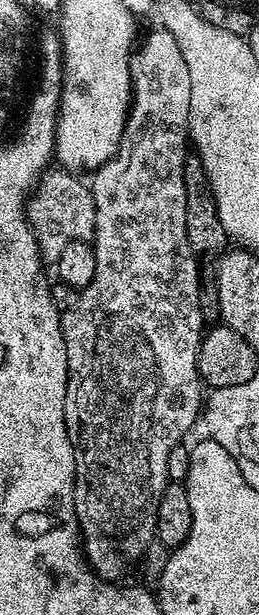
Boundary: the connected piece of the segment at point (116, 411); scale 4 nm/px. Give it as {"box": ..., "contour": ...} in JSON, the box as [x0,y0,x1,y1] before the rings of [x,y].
{"box":[62,27,205,583],"contour":[[[156,27],[147,38],[138,42],[137,48],[131,54],[131,109],[127,112],[127,122],[125,123],[125,131],[123,138],[119,144],[119,150],[113,155],[113,159],[109,159],[100,169],[94,170],[92,181],[89,181],[89,188],[93,195],[93,203],[95,204],[95,236],[93,238],[93,248],[96,255],[96,271],[93,272],[93,279],[78,294],[75,306],[71,310],[62,314],[63,322],[63,338],[65,339],[65,355],[67,356],[67,390],[65,391],[65,427],[67,434],[71,440],[73,447],[73,455],[75,456],[75,514],[79,520],[79,536],[81,538],[81,548],[84,557],[87,559],[88,565],[91,566],[96,577],[108,582],[115,583],[120,580],[119,577],[127,569],[127,561],[138,562],[151,540],[155,539],[155,524],[157,523],[157,507],[161,503],[161,495],[168,487],[167,464],[169,463],[169,451],[173,451],[173,447],[177,447],[184,440],[183,436],[190,431],[195,425],[195,420],[200,420],[201,410],[205,405],[205,386],[199,379],[199,368],[197,367],[197,355],[199,354],[199,342],[202,341],[205,332],[205,324],[203,325],[204,306],[201,304],[201,276],[199,277],[199,265],[196,254],[192,253],[189,247],[189,239],[185,231],[185,175],[183,168],[189,156],[189,67],[185,67],[185,55],[181,55],[181,47],[177,47],[177,39],[173,39],[173,35],[167,29]]]}

